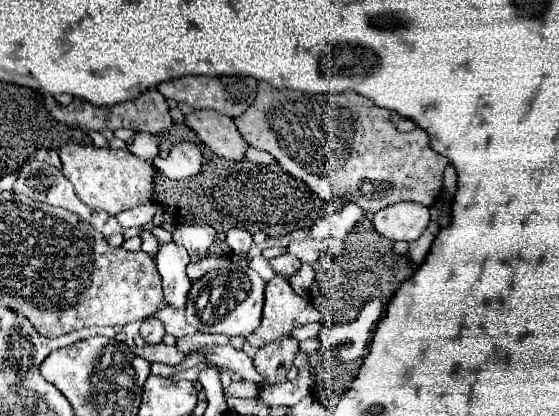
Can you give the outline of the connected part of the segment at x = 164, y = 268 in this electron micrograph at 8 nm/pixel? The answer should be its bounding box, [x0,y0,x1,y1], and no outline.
[155,242,191,310]

